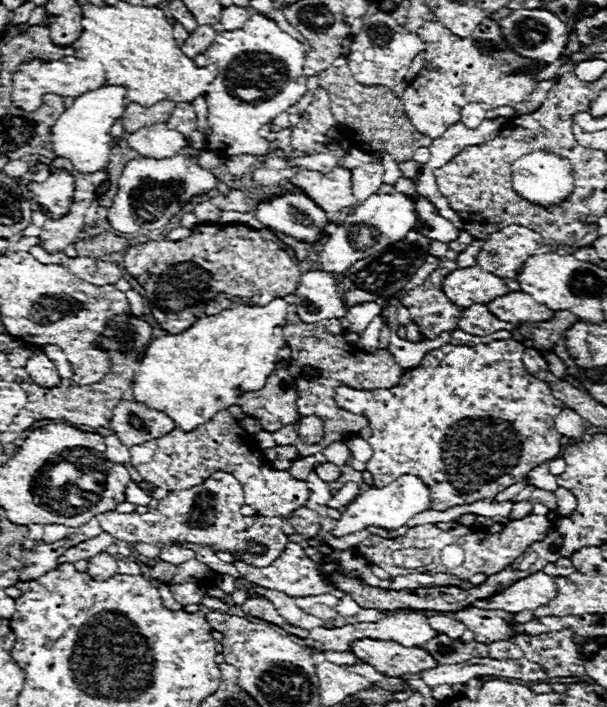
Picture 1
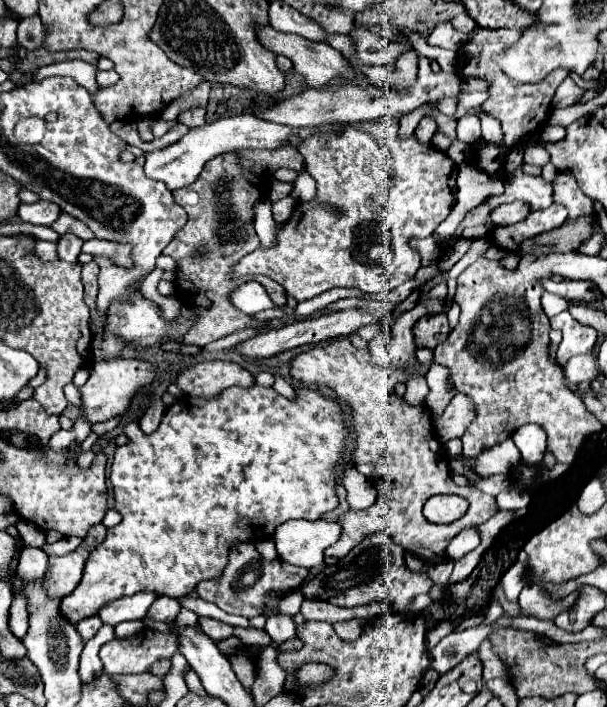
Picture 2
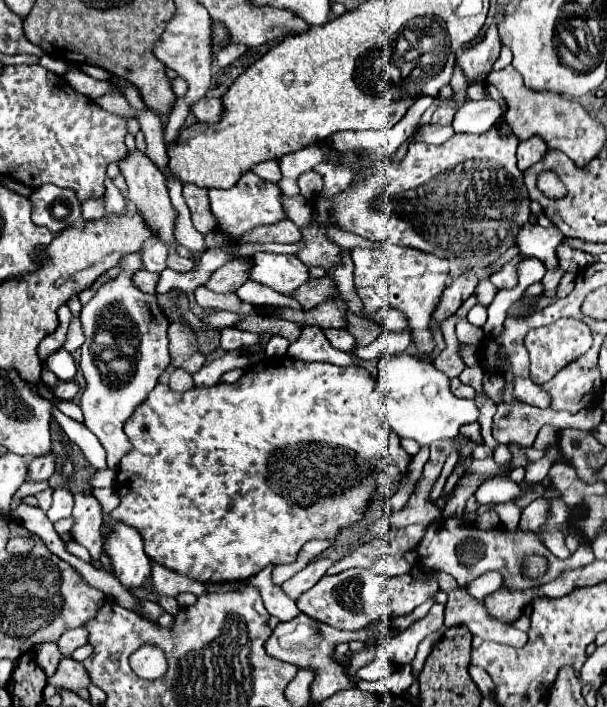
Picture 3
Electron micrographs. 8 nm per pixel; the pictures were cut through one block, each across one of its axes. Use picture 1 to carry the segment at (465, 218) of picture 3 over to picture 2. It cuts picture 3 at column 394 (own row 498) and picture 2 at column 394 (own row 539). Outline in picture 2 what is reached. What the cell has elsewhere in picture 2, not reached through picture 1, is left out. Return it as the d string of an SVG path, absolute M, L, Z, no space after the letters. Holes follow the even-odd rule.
M400 116L392 118L392 122L382 122L382 120L362 120L362 122L352 122L352 124L342 124L346 126L346 130L342 130L342 134L314 134L314 138L308 138L306 142L300 144L300 154L304 156L304 168L306 172L316 180L316 196L310 202L302 202L296 206L294 214L282 222L276 224L276 242L272 246L258 246L254 252L250 252L248 256L244 256L236 266L234 266L234 274L236 276L256 276L256 274L264 274L270 276L272 280L276 280L284 290L288 298L296 298L298 302L310 300L314 296L320 296L326 290L332 288L357 288L367 294L377 294L394 290L394 284L404 284L406 280L410 280L412 274L416 274L416 270L420 268L420 252L410 244L410 240L420 240L420 238L428 238L434 228L450 214L450 210L456 204L456 196L458 196L458 186L456 186L456 178L458 178L458 168L454 166L454 170L444 176L444 154L442 150L420 142L414 134L406 140L400 138Z

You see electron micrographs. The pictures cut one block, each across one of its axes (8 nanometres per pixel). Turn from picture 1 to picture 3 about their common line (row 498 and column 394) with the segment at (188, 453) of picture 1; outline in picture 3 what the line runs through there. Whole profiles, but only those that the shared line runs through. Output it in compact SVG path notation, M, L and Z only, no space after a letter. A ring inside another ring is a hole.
M388 244L380 250L364 250L354 248L352 250L352 262L354 262L354 286L376 288L378 284L384 284L388 288L388 300L390 306L404 312L408 316L408 326L412 330L412 340L420 348L424 356L432 352L432 332L430 332L430 318L434 312L434 306L438 306L438 298L442 296L442 290L448 284L450 268L448 262L426 254L422 250L414 248L400 248L394 244Z

